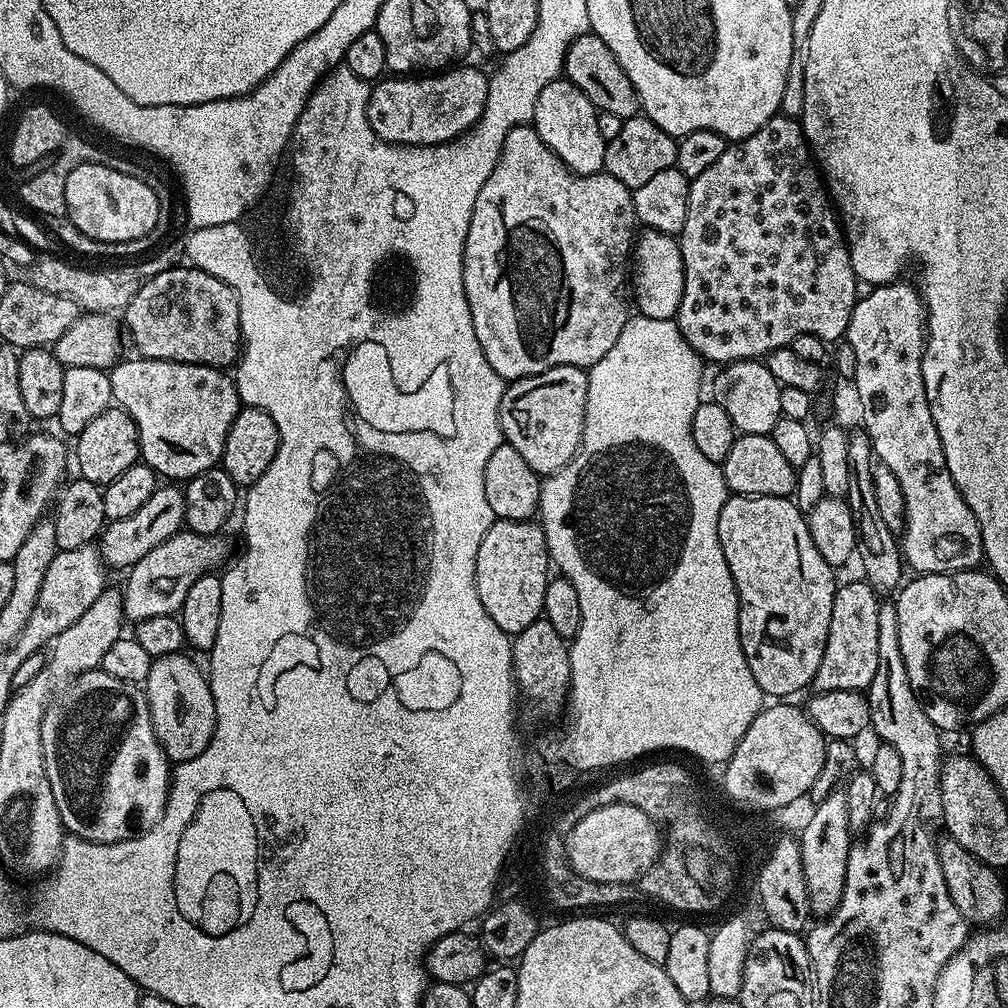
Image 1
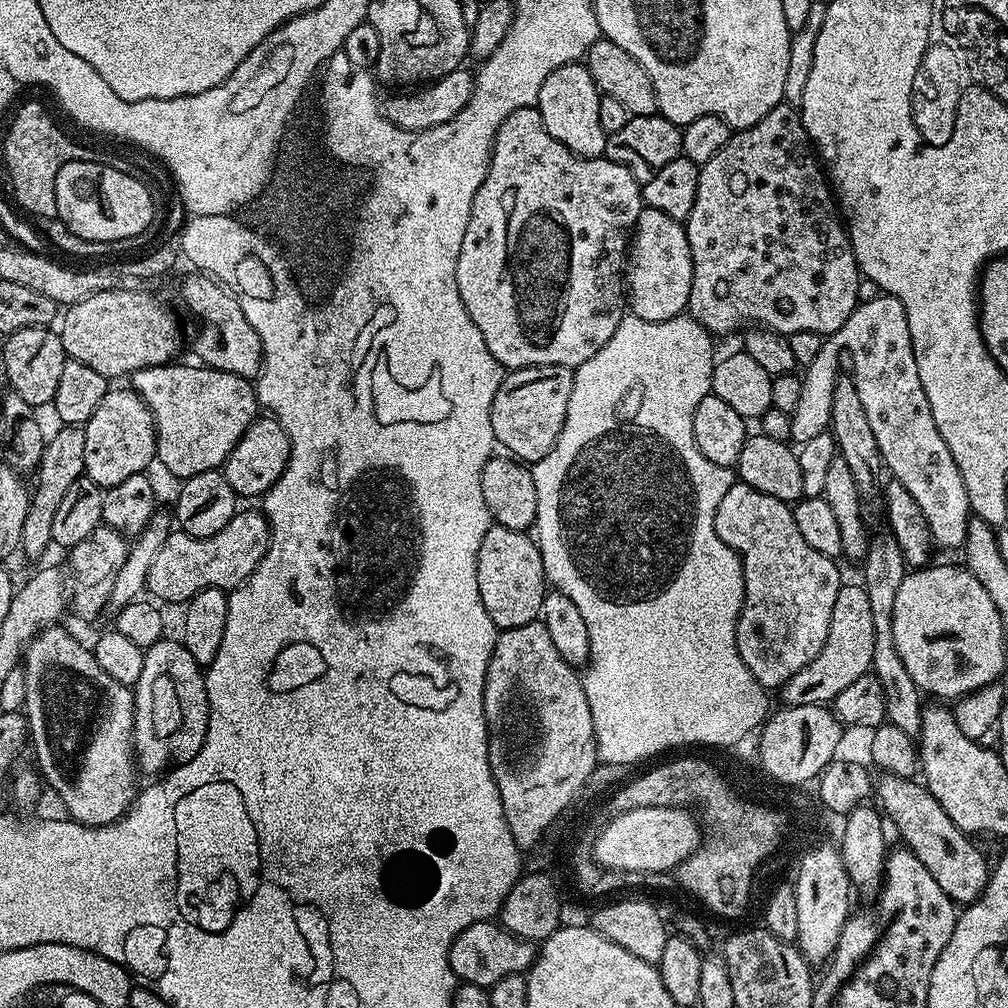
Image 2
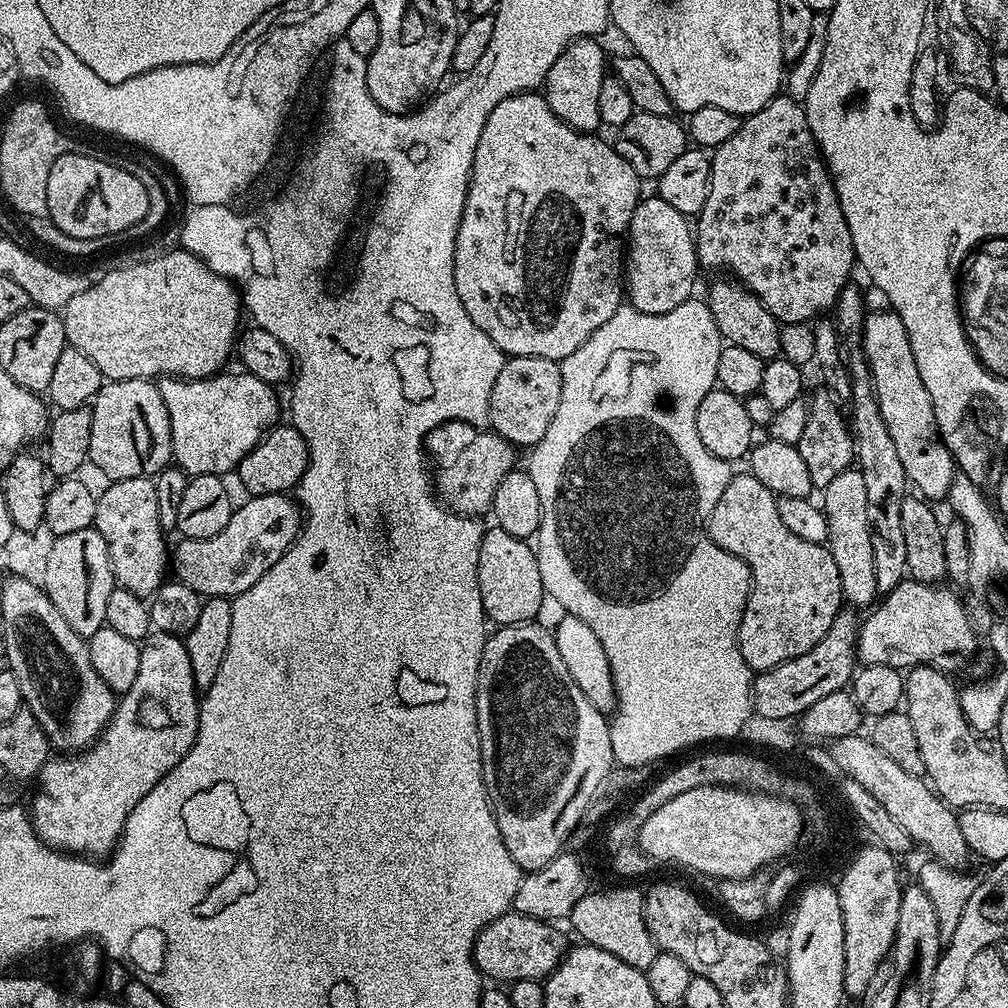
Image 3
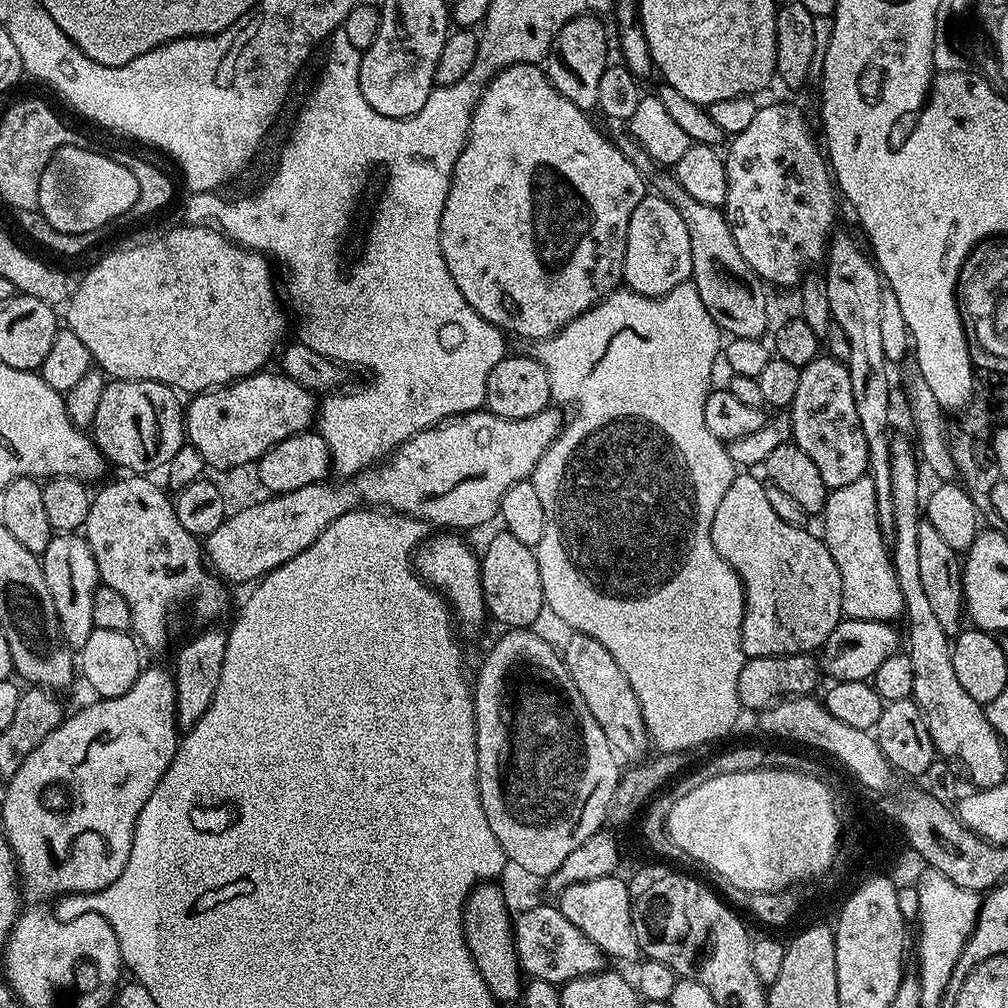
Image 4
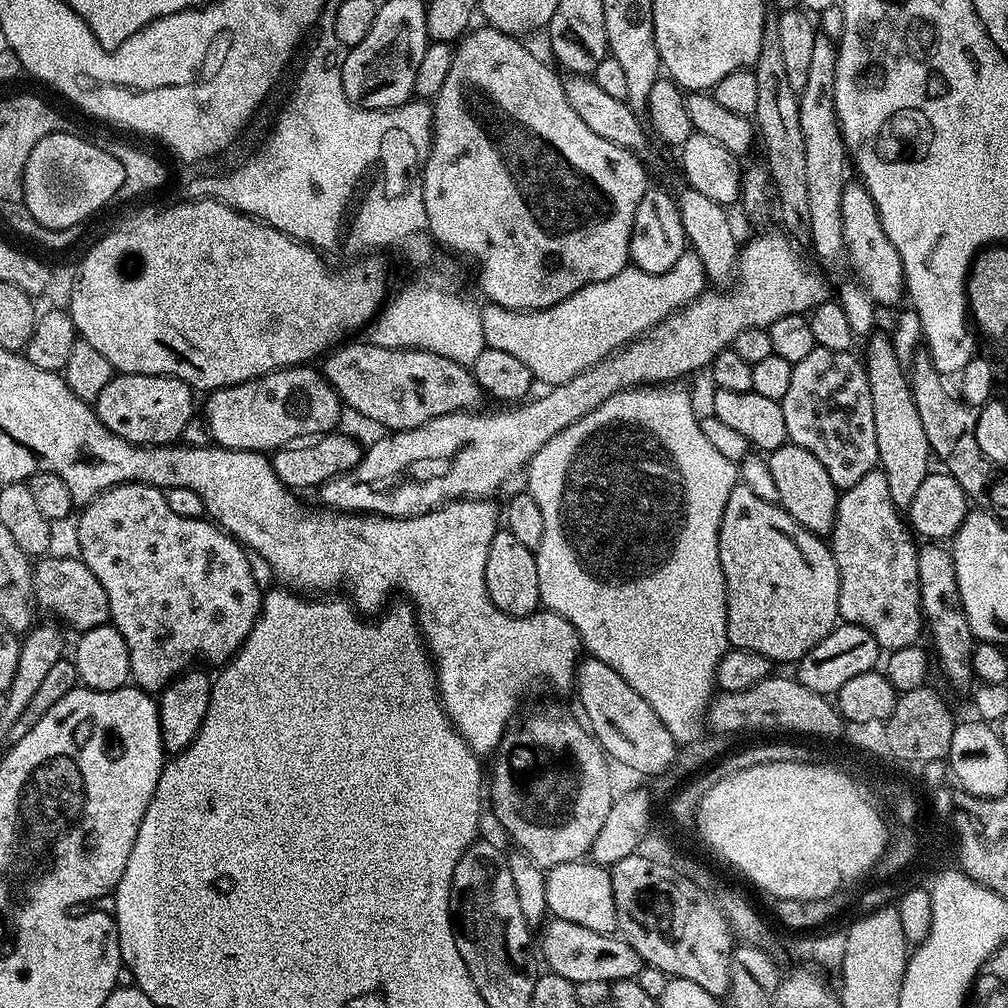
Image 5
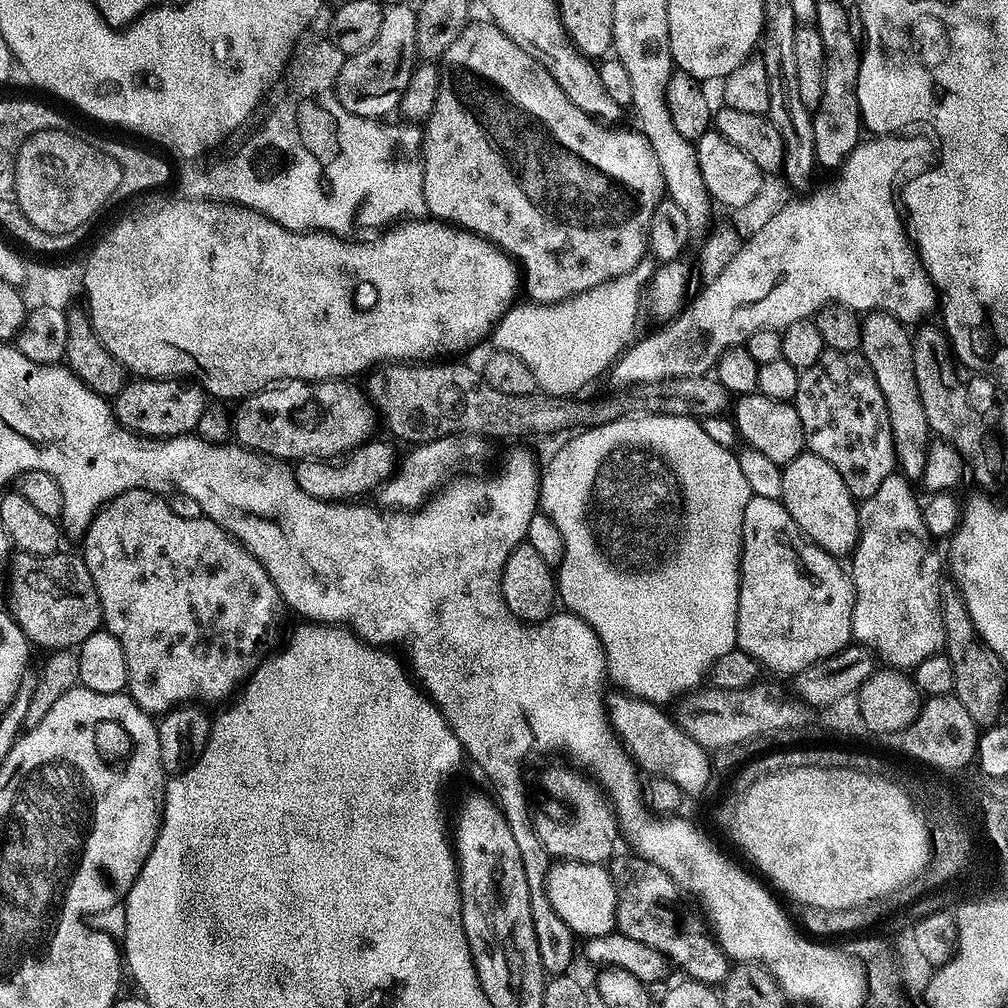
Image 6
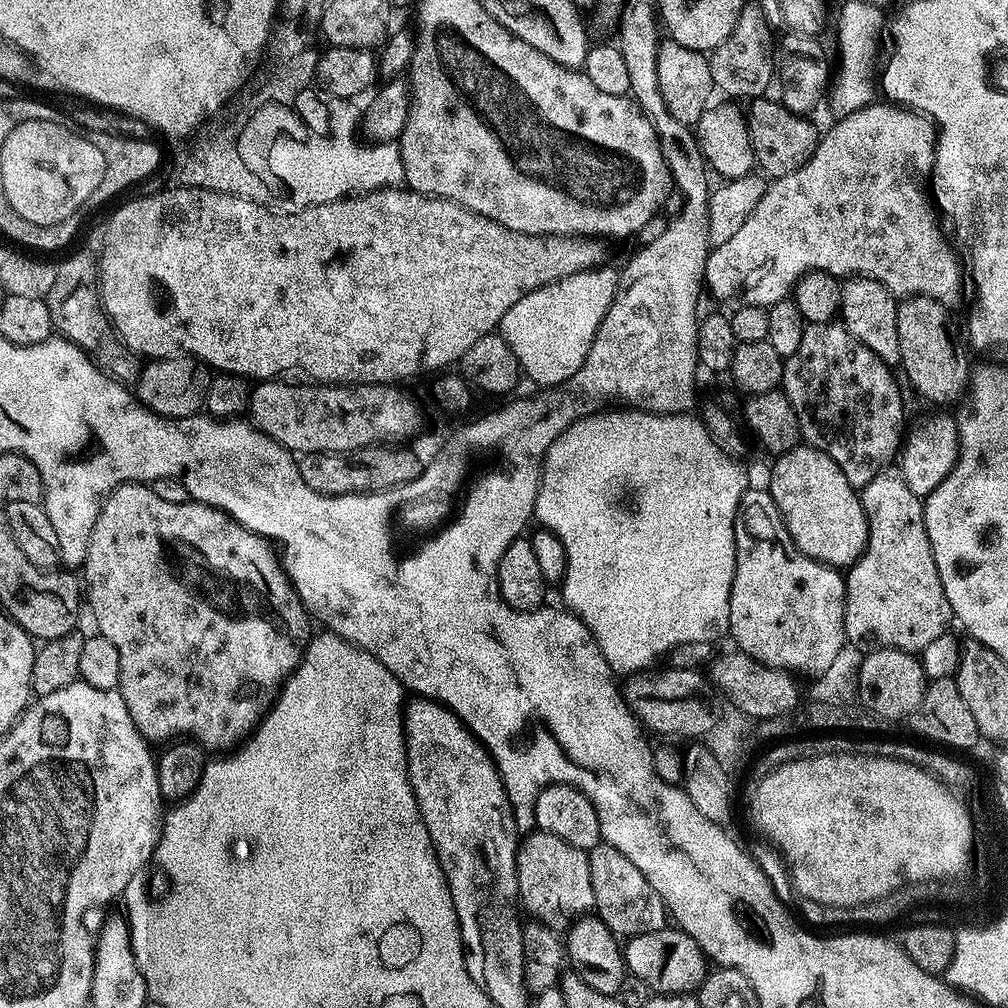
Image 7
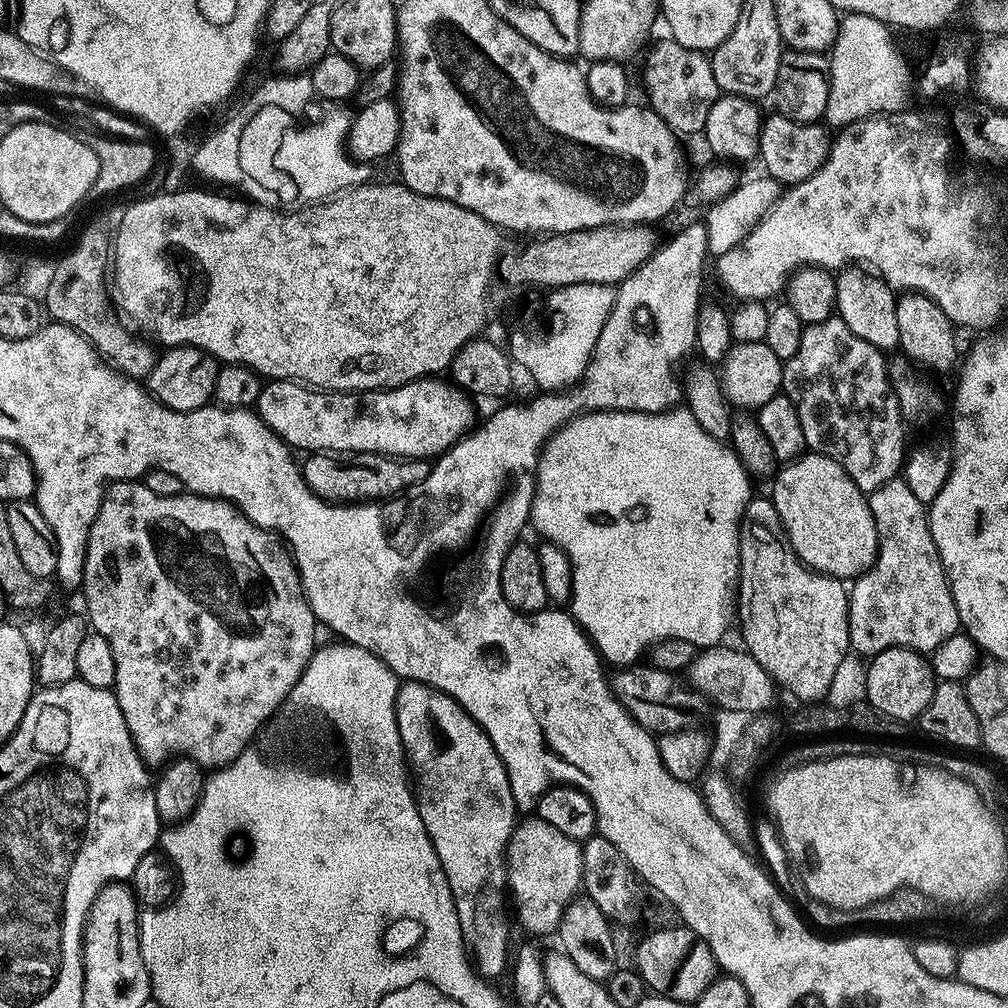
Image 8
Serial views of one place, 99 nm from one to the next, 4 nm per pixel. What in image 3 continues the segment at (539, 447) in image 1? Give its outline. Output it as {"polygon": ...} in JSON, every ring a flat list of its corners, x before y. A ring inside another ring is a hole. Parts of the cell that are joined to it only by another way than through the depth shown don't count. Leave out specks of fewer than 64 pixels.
{"polygon":[[514,356,505,359,498,378,490,390,487,423,491,431,514,446,534,446,554,422,558,402,562,398,560,365,550,358]]}

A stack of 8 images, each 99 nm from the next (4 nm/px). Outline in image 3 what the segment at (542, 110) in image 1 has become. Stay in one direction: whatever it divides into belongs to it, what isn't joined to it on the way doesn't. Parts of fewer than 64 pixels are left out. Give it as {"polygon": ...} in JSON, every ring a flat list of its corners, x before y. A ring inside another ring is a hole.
{"polygon":[[576,38,572,43,566,44,562,54,558,54,558,62,550,66,548,77,544,79,542,85,542,95,548,101,550,110,554,110,554,114,562,118,562,122,589,134,595,133,601,127,598,89,602,86,606,69,600,42,596,38]]}

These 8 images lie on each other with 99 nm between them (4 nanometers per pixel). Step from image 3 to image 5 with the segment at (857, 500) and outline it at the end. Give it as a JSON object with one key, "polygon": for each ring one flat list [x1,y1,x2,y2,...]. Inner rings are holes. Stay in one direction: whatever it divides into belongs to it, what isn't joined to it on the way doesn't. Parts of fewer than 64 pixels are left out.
{"polygon":[[900,544,900,552,847,552,842,546,835,549,835,564,840,574,837,607,844,608,847,621,867,629,881,649,900,651,915,641,914,629,922,616,917,556,914,544]]}

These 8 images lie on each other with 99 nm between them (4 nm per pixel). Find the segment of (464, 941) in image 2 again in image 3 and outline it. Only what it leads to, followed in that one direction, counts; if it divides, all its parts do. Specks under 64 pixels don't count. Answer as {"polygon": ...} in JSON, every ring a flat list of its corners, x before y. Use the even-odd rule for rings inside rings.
{"polygon":[[515,910,493,915,492,921,476,935,476,945,472,947,476,967,492,982,543,981,552,975,570,948,563,930,558,927,555,923]]}

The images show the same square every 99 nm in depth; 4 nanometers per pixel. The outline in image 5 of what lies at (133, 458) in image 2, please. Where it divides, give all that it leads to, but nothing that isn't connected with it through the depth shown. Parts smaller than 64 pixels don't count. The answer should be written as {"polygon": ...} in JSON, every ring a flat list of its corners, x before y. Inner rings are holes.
{"polygon":[[116,374,112,381,98,394,94,402,96,417,114,434,118,434,131,444,159,446,181,439,184,427,192,420,192,396,194,389,176,376,143,376,142,374]]}

